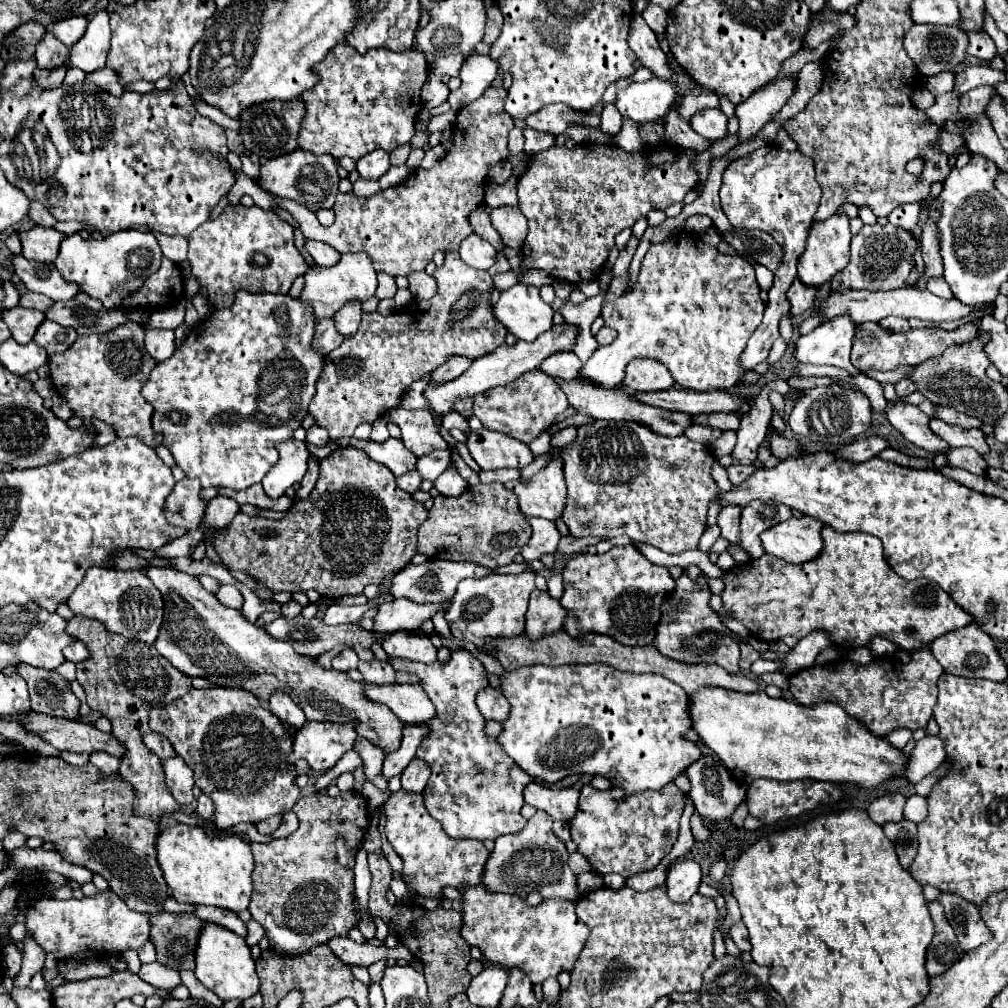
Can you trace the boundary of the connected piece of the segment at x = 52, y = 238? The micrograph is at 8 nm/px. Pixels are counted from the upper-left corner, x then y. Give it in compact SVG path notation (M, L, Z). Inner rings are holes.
M32 227L28 231L20 231L22 241L22 255L26 259L36 259L42 263L52 263L56 259L56 253L60 249L60 241L64 235L56 229L46 227Z

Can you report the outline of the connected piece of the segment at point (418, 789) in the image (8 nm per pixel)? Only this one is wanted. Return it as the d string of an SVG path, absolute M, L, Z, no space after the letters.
M414 759L414 761L410 761L410 765L402 771L400 781L402 781L402 787L404 787L406 791L410 791L410 793L422 793L428 777L430 777L428 765L426 765L424 761L420 761L420 759Z

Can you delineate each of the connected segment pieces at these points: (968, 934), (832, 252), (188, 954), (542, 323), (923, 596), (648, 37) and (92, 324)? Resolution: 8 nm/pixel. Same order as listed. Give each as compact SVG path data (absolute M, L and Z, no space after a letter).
M944 891L940 893L938 903L944 907L946 919L954 927L960 947L964 951L972 951L992 939L992 933L982 923L980 911L976 905L964 901L962 897L956 897L954 893L944 893Z
M832 215L822 223L816 223L810 229L808 241L806 241L806 251L800 257L798 263L798 279L808 285L808 287L820 287L828 283L844 265L848 265L848 249L850 249L850 227L848 227L848 217L846 215Z
M158 913L150 917L150 941L156 947L156 961L182 971L194 967L194 949L202 921L188 913Z
M516 283L514 287L500 293L492 313L508 333L518 339L534 341L538 335L552 329L552 307L540 299L534 285Z
M830 527L822 529L824 549L818 561L808 561L802 565L778 561L778 557L764 555L758 561L750 561L748 565L732 567L722 575L724 591L722 603L734 619L742 621L752 637L762 639L766 643L774 643L786 635L794 635L796 639L806 637L812 631L830 633L832 645L850 651L856 647L868 645L874 637L886 637L902 649L922 649L934 639L962 629L972 623L972 617L958 607L952 597L942 591L942 587L930 579L914 579L906 581L898 577L892 567L886 563L882 555L882 541L864 535L864 533L836 533Z
M634 15L632 19L628 45L642 61L642 65L652 71L654 77L660 77L662 81L672 81L672 71L666 65L666 55L658 45L656 33L646 25L646 21L640 15Z
M78 293L70 301L54 303L52 309L46 311L46 319L64 327L72 327L78 335L106 333L112 327L128 321L120 311L104 311L102 303L90 299L84 293Z

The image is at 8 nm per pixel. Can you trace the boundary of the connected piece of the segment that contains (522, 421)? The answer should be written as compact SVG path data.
M540 369L528 371L520 375L510 385L502 385L496 389L488 389L488 393L476 395L474 403L474 415L482 421L486 429L506 433L522 443L534 441L560 413L564 413L568 407L568 399L560 385Z

